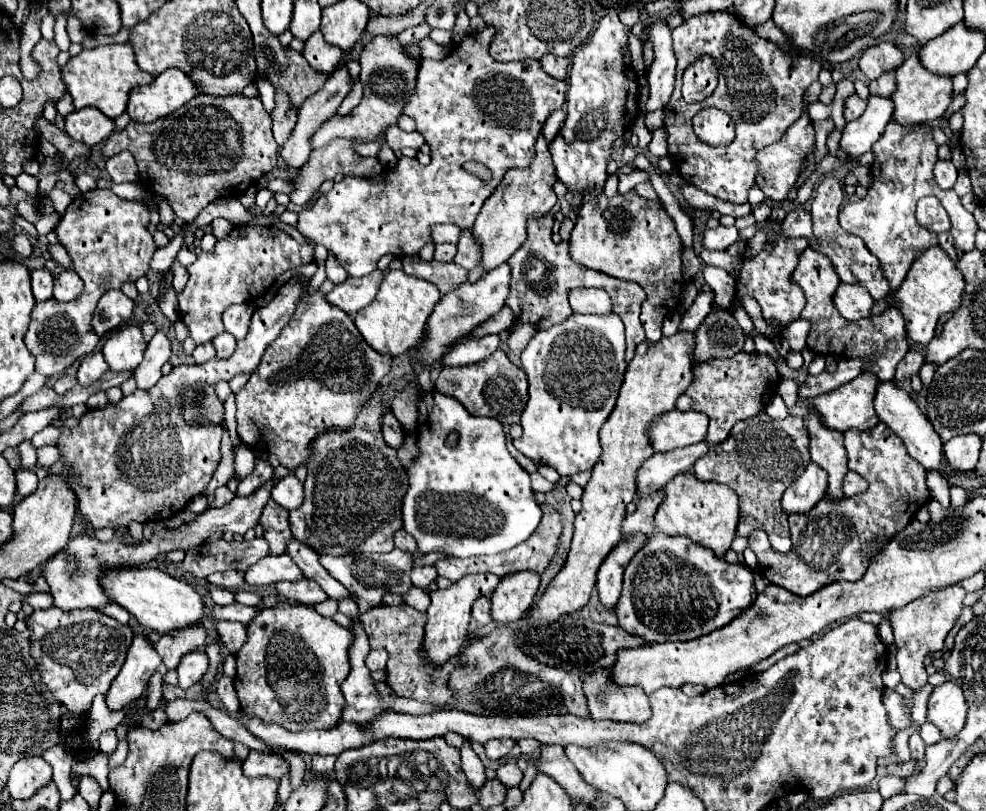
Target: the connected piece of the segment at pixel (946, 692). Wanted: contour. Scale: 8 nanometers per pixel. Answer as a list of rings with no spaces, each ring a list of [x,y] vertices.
[[[944,682],[934,688],[928,700],[928,720],[942,732],[944,738],[956,736],[964,728],[966,712],[968,704],[956,682]]]

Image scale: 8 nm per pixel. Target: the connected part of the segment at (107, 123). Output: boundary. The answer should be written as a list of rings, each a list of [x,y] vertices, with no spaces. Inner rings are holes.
[[[96,108],[74,110],[66,116],[66,134],[90,146],[104,142],[110,132],[114,132],[114,120],[110,120]]]

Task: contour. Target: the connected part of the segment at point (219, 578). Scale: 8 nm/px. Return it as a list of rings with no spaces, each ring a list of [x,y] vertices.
[[[230,570],[230,572],[220,572],[220,574],[210,574],[206,578],[212,586],[226,588],[226,590],[236,590],[238,586],[244,584],[244,572],[240,570]]]

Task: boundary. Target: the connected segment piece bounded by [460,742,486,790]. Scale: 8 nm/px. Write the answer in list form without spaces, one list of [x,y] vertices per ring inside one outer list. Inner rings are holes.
[[[466,742],[464,748],[460,748],[460,752],[462,752],[462,770],[464,770],[470,786],[480,790],[484,786],[484,782],[486,782],[482,760],[474,754],[474,750],[470,748],[470,742]]]

